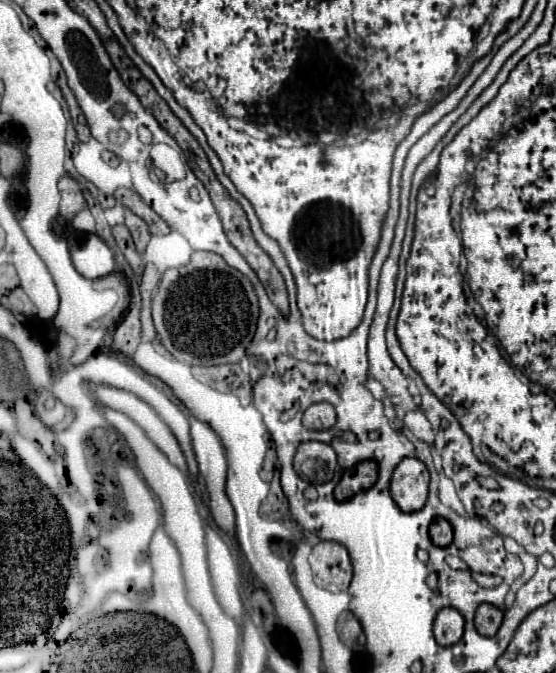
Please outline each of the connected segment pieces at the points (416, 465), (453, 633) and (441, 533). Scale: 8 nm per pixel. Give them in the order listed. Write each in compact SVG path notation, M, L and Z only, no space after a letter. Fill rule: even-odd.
M405 457L393 473L391 495L401 511L411 513L425 505L429 471L417 457Z
M453 607L441 609L433 623L433 633L437 643L443 647L455 645L463 637L463 625L465 625L465 619L457 609Z
M435 519L429 527L429 537L435 545L439 547L447 547L453 541L453 527L447 519Z

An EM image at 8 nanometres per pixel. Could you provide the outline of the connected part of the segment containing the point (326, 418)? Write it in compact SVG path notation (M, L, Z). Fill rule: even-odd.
M313 403L303 413L303 425L307 429L331 429L335 425L335 409L331 403Z

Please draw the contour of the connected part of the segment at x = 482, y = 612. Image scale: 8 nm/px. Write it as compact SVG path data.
M481 603L477 607L477 613L475 613L475 627L481 635L487 635L487 637L493 637L497 633L497 629L501 627L501 621L503 621L503 611L495 605L489 605L489 603Z

